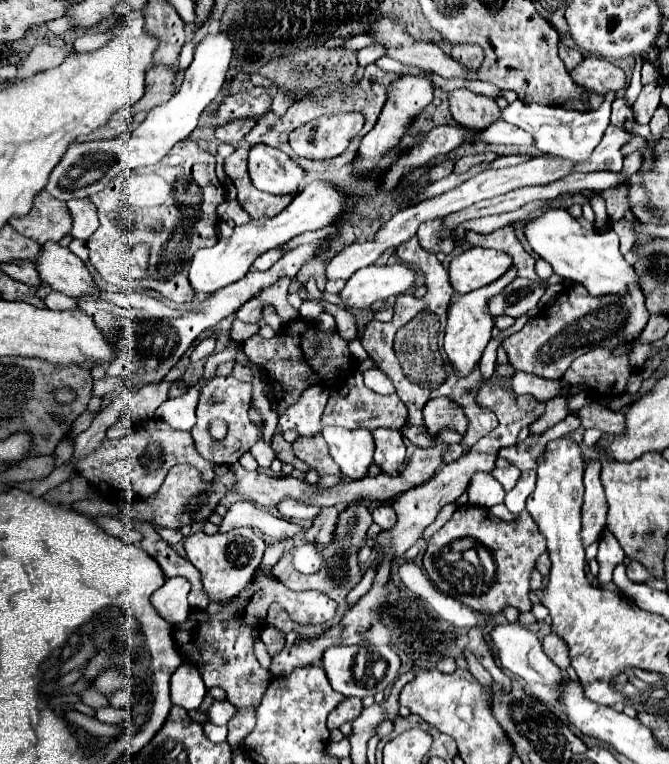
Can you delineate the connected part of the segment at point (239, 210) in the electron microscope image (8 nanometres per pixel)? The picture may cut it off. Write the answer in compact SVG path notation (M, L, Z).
M225 200L217 208L220 220L229 222L231 220L236 226L241 226L251 220L249 214L240 206L237 200Z

